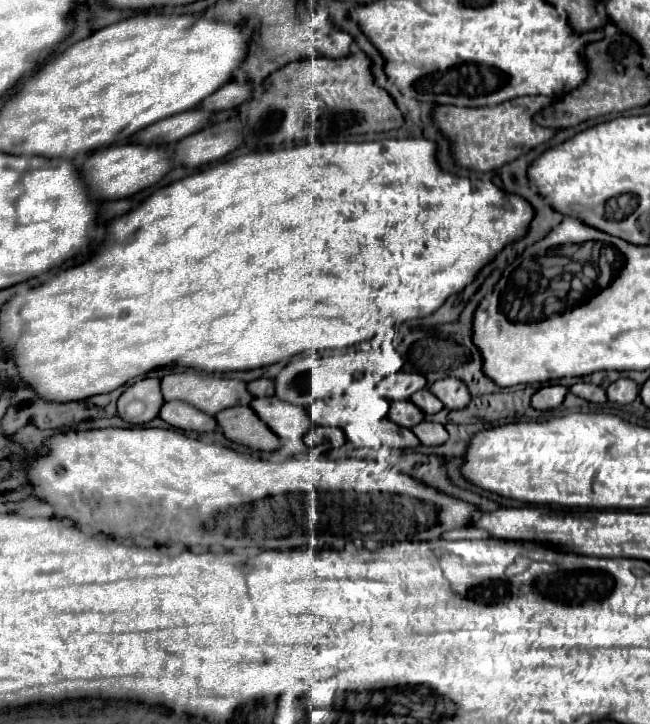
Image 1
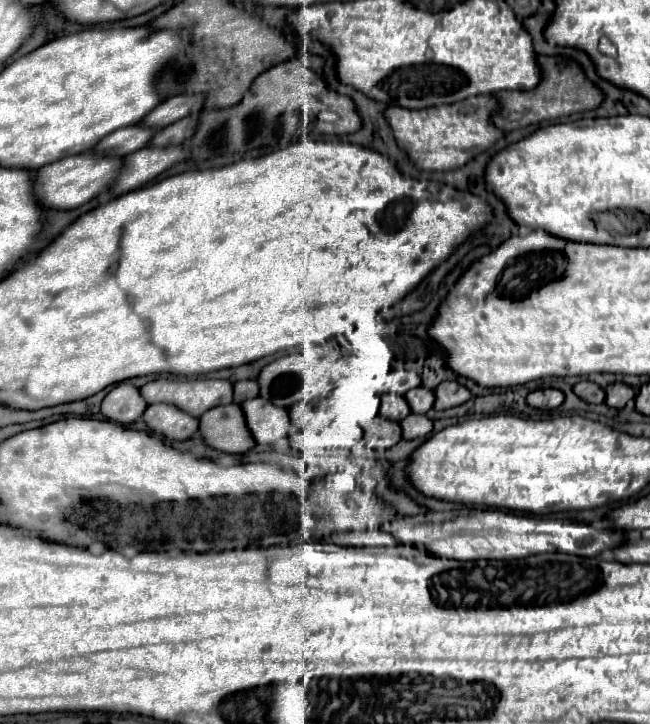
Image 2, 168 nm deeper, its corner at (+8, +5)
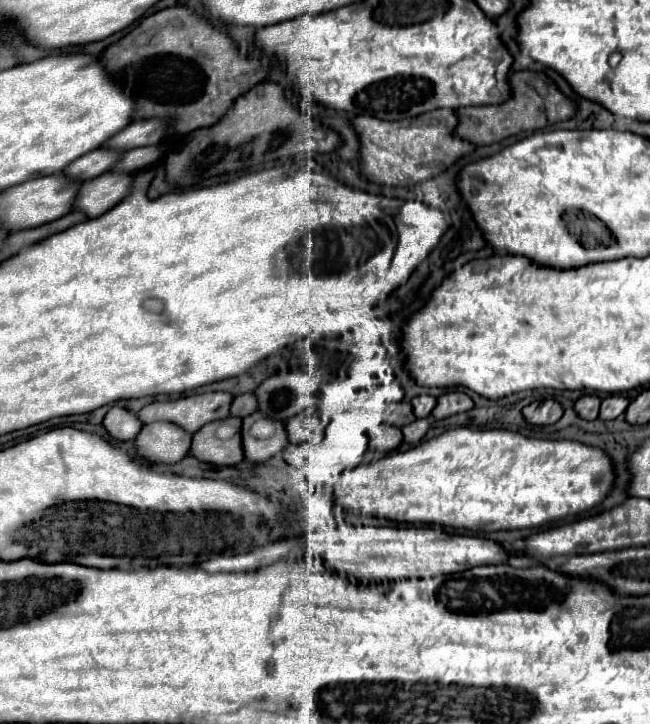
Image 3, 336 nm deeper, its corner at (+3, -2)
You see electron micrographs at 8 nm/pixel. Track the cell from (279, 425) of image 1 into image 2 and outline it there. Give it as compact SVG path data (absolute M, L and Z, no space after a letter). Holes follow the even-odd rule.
M254 397L242 403L246 421L250 423L252 437L256 439L258 445L274 445L278 439L288 437L292 423L290 415L282 407L274 407L274 403Z

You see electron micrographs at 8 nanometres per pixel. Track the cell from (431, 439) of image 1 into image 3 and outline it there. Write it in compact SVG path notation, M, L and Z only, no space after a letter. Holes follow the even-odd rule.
M419 418L419 420L403 426L403 428L401 428L401 432L403 432L403 442L407 442L407 444L411 444L411 446L419 444L419 442L425 438L425 432L429 430L429 424L431 424L429 418Z

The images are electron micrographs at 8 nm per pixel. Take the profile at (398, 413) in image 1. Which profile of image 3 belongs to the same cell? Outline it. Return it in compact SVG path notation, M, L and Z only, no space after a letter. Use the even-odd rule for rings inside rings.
M401 402L401 404L397 404L397 408L385 418L389 424L393 424L393 426L397 426L397 428L401 428L401 426L405 426L405 424L409 424L409 422L413 422L415 420L415 416L413 416L413 410L411 410L411 406L407 404L407 402Z

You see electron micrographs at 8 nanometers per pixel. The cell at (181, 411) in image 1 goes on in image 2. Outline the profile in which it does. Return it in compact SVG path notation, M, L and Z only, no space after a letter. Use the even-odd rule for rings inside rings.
M168 403L148 405L148 409L144 411L144 421L154 433L164 435L170 441L190 439L198 431L198 425L200 425L196 417Z

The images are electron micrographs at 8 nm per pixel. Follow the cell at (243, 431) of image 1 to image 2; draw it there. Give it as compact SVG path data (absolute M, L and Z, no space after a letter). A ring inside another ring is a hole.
M236 403L206 411L200 417L200 433L210 447L224 453L246 453L256 447L244 413Z

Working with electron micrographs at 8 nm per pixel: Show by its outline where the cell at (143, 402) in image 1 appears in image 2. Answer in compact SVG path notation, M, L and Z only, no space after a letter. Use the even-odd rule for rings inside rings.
M128 381L114 385L114 389L102 401L102 413L116 423L128 425L142 417L148 403L142 399L140 389Z

